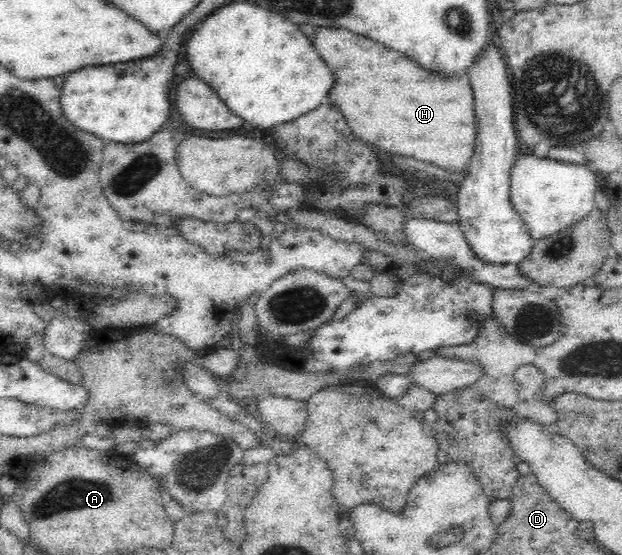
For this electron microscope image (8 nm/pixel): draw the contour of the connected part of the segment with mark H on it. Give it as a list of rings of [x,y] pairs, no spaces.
[[[316,27],[314,35],[311,41],[315,43],[319,55],[325,59],[325,64],[333,70],[335,78],[335,85],[329,89],[329,101],[343,112],[353,136],[373,144],[384,156],[399,154],[414,157],[442,167],[453,175],[468,171],[467,165],[475,149],[477,128],[473,91],[467,72],[453,74],[453,77],[431,73],[395,49],[389,49],[345,28]]]

